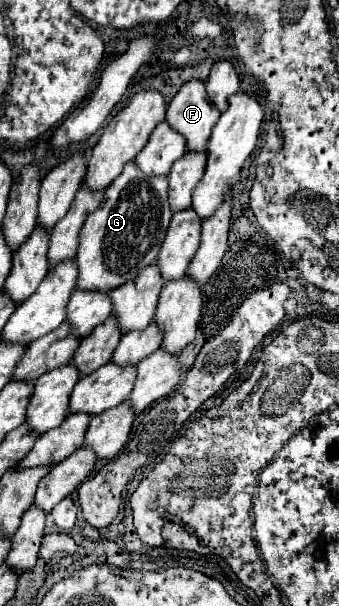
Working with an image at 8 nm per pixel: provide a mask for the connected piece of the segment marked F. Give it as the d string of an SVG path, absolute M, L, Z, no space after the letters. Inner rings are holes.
M191 79L181 85L167 107L167 123L187 139L189 151L205 151L219 109L207 99L205 83Z

